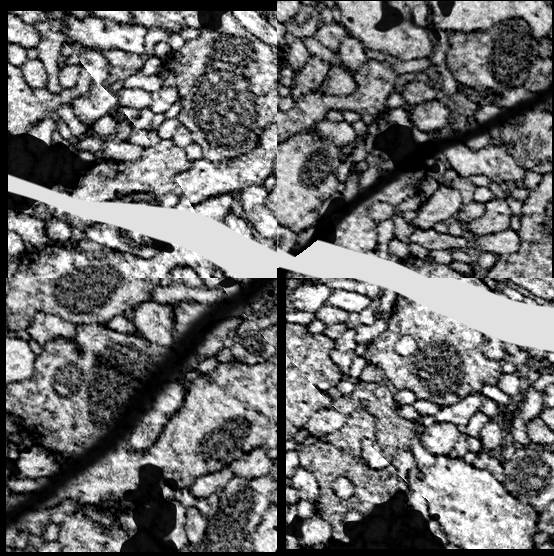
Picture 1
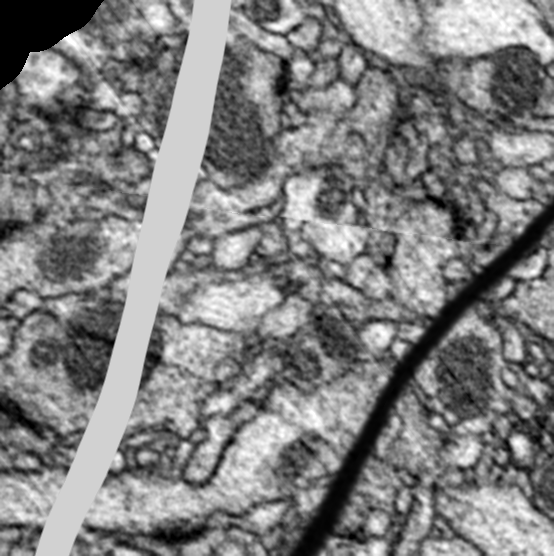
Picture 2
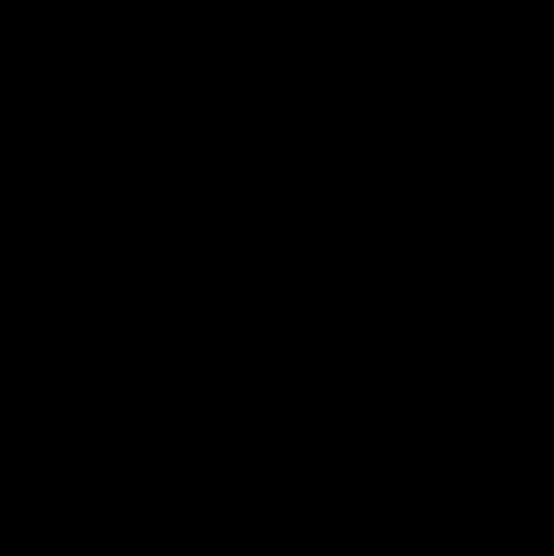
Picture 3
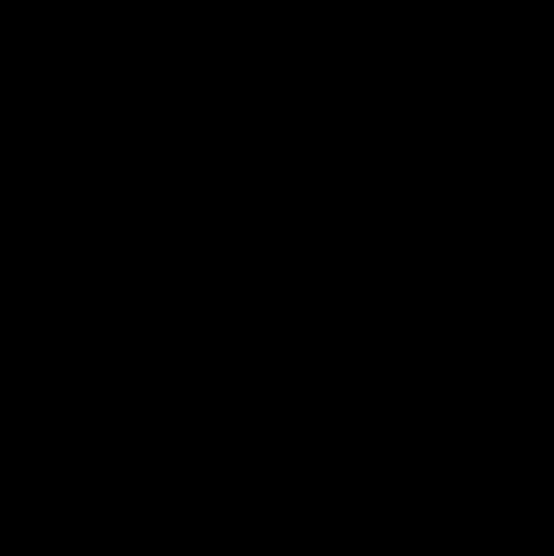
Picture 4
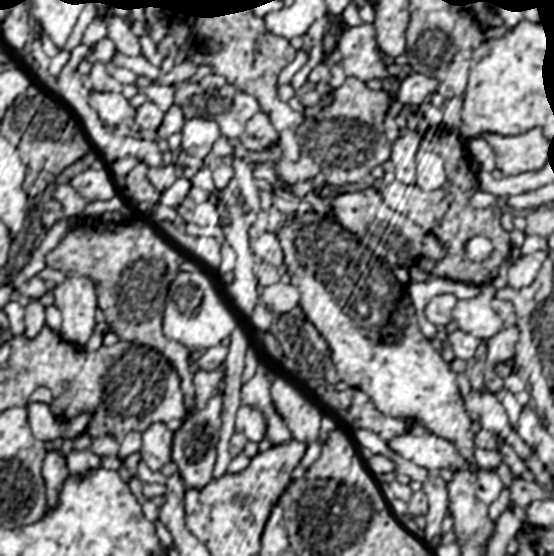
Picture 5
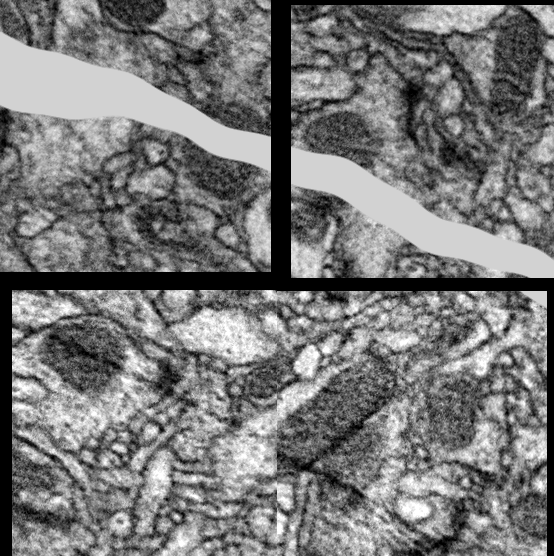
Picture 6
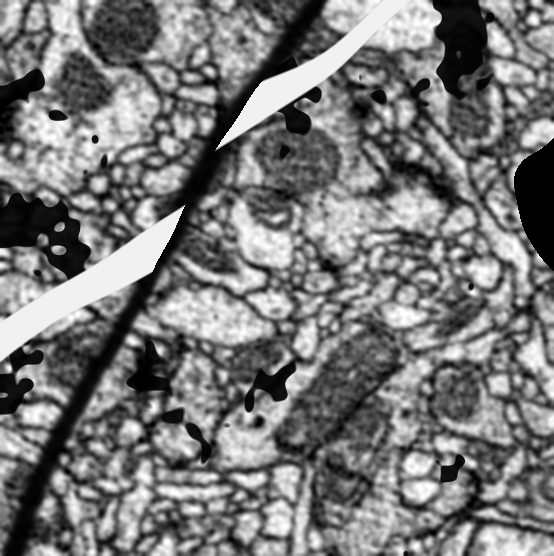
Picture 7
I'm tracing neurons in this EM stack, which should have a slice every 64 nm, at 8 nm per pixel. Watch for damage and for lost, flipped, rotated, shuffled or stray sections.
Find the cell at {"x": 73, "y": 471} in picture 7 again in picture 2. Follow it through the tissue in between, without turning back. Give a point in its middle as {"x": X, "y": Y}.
{"x": 145, "y": 458}

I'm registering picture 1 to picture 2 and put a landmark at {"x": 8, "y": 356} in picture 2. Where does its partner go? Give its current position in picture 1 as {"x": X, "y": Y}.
{"x": 29, "y": 381}

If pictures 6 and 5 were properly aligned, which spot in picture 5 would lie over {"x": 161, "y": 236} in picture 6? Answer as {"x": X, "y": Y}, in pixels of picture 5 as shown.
{"x": 212, "y": 428}

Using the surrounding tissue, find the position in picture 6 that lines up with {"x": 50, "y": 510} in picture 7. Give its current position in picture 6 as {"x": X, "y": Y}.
{"x": 71, "y": 499}

